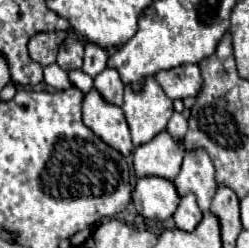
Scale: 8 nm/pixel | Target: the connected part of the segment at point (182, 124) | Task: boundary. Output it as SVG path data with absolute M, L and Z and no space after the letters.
M173 112L171 120L167 124L167 132L171 136L175 136L175 140L181 140L185 136L185 132L187 132L187 118L183 114L179 114L179 112Z

